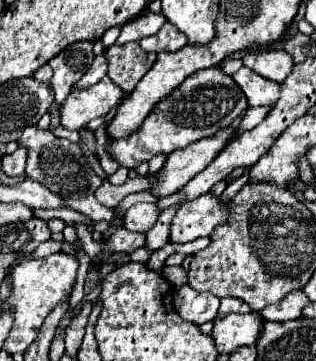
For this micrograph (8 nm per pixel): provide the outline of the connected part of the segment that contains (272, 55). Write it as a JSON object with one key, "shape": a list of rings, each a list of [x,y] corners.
{"shape":[[[254,49],[240,59],[248,69],[276,83],[282,83],[294,67],[292,57],[284,49]]]}

